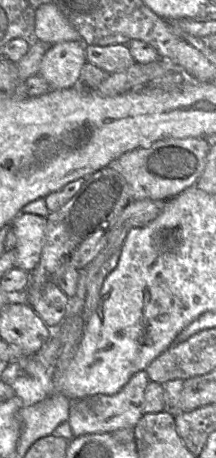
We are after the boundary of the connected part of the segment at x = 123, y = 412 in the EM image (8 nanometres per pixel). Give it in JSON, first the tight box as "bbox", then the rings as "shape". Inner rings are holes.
{"bbox":[69,370,150,437],"shape":[[[143,370],[134,374],[130,381],[112,395],[96,394],[70,401],[69,418],[74,437],[94,433],[112,433],[121,428],[135,428],[143,417],[145,389],[150,383],[148,373]]]}

